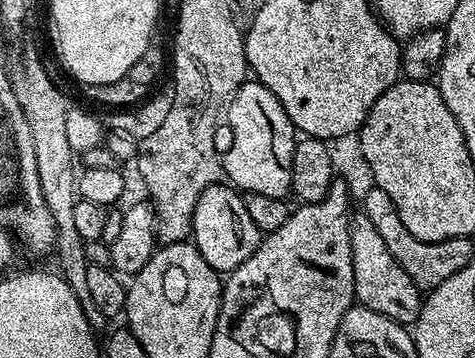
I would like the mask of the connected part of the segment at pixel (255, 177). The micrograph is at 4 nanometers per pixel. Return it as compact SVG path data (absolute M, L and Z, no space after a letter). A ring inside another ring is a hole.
M249 80L239 86L226 107L226 122L232 143L222 154L222 174L237 191L287 199L292 189L290 168L298 131L282 104L261 82Z

